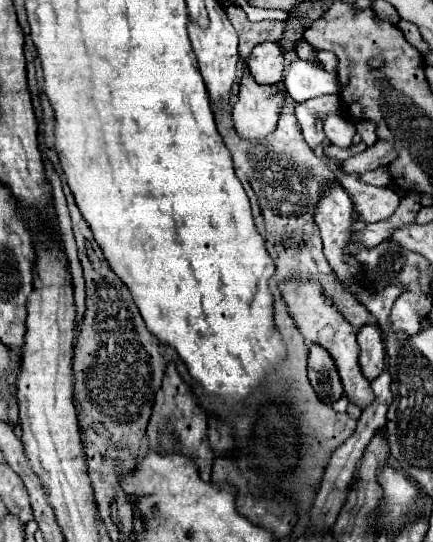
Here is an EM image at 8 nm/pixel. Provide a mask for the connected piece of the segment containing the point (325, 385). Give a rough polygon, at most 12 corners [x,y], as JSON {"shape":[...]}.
{"shape":[[309,347],[309,381],[323,403],[343,395],[339,371],[325,347]]}

